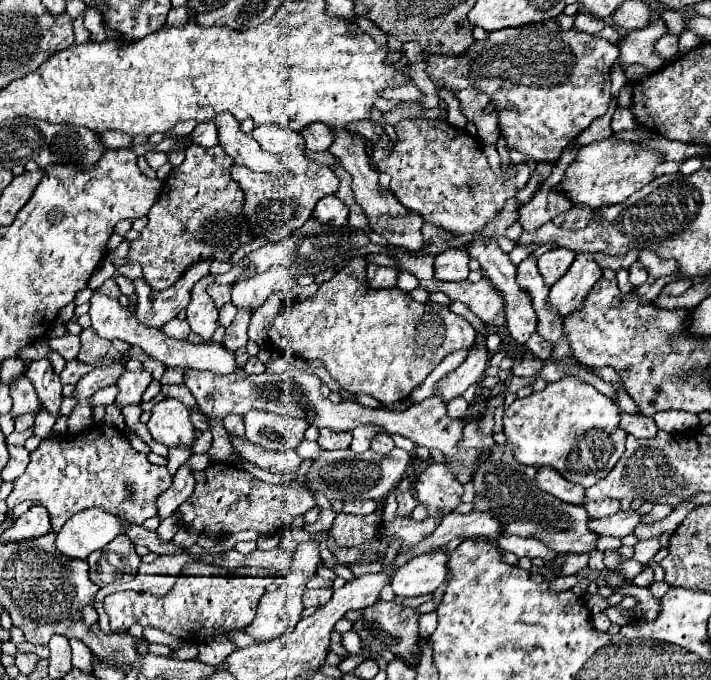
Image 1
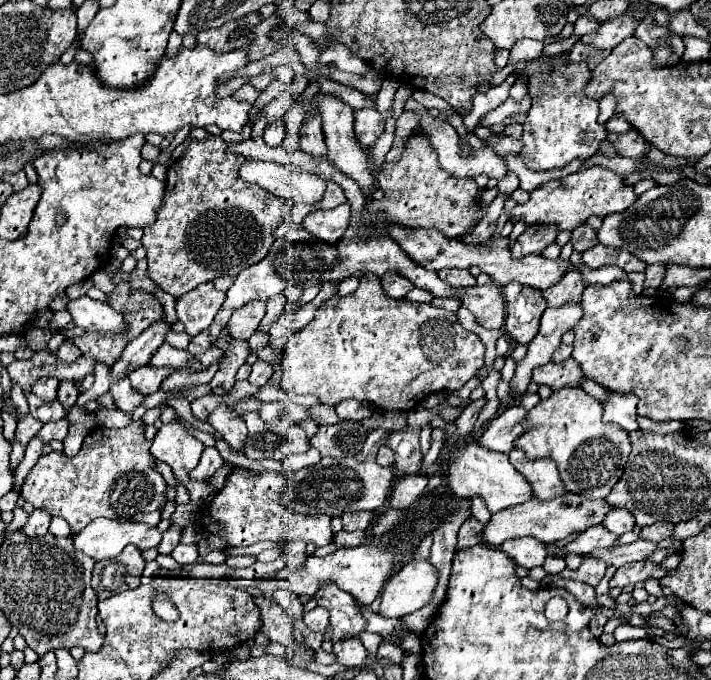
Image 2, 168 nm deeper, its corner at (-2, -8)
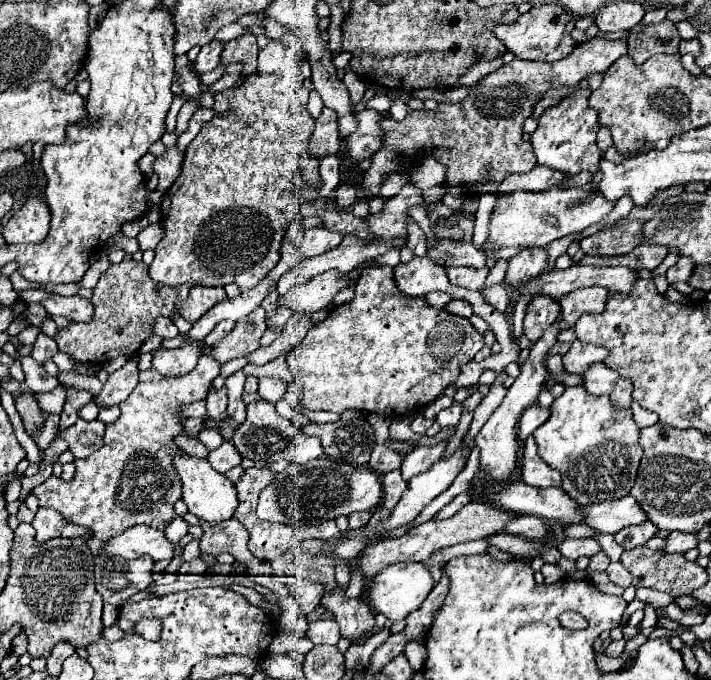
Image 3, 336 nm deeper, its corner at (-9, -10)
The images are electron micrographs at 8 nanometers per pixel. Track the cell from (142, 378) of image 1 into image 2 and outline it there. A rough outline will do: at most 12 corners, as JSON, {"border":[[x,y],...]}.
{"border":[[141,366],[131,372],[135,392],[147,396],[159,390],[171,368]]}

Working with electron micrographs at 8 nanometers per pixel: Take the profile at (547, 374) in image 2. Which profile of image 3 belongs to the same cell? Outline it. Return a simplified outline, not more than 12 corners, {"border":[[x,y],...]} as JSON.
{"border":[[576,340],[564,354],[564,370],[582,374],[604,362],[608,350]]}

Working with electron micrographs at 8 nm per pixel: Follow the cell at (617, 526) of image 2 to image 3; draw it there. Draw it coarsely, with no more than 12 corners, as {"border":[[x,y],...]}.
{"border":[[652,522],[628,526],[614,535],[615,541],[632,550],[658,534]]}

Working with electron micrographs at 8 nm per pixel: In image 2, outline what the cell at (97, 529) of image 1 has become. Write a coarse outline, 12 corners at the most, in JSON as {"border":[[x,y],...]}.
{"border":[[99,518],[73,538],[93,560],[115,558],[127,544],[157,548],[161,532],[143,522]]}

